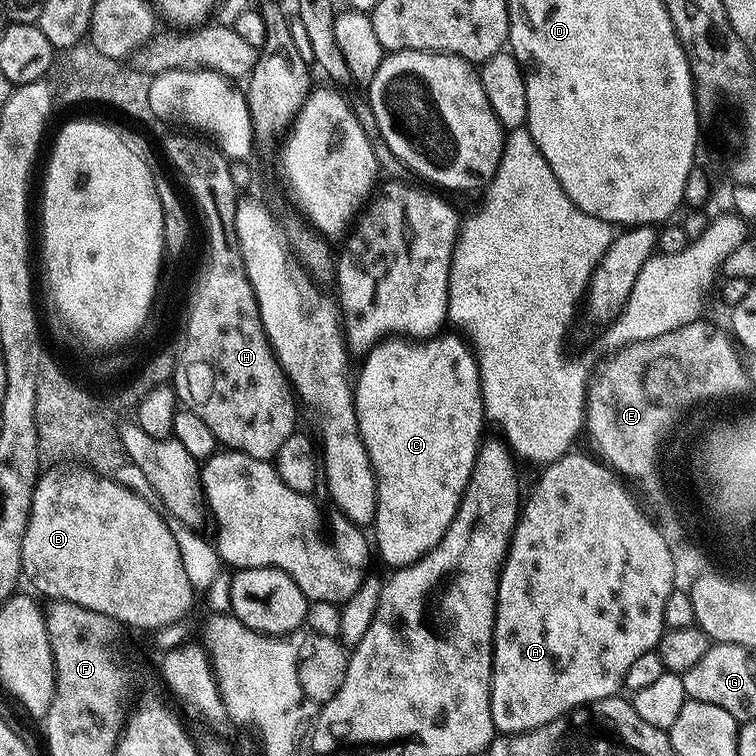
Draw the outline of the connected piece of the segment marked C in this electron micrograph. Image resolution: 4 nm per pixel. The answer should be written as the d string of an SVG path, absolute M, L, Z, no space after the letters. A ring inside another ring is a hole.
M459 335L443 336L419 342L385 339L367 353L364 369L354 380L356 421L376 472L376 548L392 570L420 560L446 534L474 470L474 458L482 439L480 431L486 425L484 397L480 395L480 365L473 349Z

